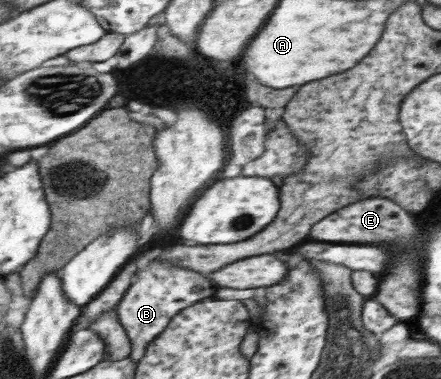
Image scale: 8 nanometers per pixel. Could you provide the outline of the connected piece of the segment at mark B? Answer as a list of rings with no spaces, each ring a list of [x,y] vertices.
[[[155,259],[139,268],[132,278],[115,310],[119,312],[119,320],[123,320],[123,328],[130,340],[129,357],[135,362],[146,354],[147,344],[165,329],[173,316],[202,299],[214,298],[217,292],[203,274]]]

